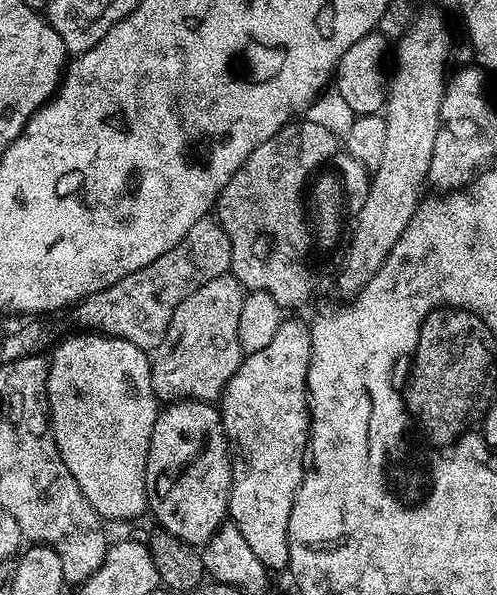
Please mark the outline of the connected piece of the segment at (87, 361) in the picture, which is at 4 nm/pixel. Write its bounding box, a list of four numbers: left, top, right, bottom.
[48,331,160,521]

